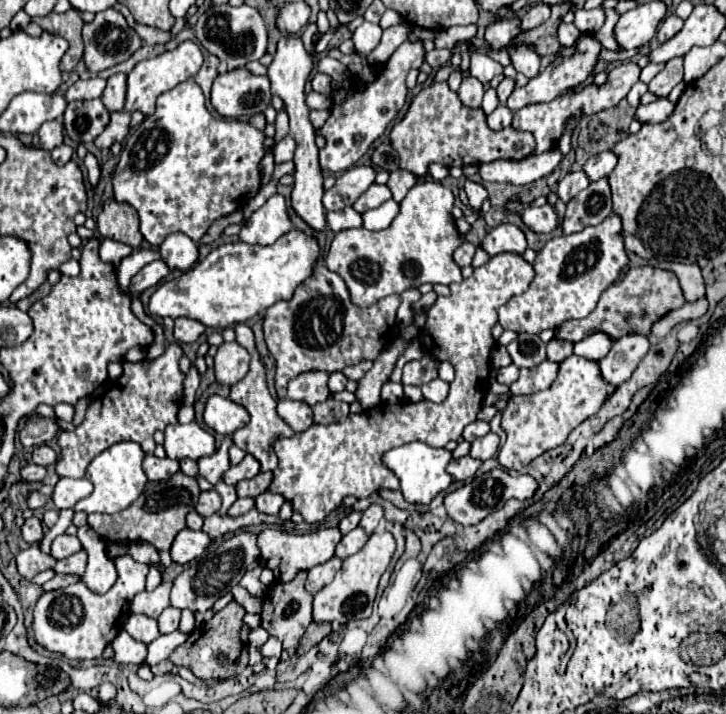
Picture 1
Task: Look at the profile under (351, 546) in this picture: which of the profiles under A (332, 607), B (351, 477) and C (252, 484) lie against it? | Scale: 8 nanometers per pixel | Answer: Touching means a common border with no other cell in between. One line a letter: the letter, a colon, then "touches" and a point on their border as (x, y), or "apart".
A: touches (358, 551)
B: apart
C: apart

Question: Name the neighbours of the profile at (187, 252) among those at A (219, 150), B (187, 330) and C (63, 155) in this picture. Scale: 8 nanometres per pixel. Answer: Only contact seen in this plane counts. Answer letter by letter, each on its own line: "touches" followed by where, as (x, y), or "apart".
A: touches (178, 232)
B: apart
C: apart

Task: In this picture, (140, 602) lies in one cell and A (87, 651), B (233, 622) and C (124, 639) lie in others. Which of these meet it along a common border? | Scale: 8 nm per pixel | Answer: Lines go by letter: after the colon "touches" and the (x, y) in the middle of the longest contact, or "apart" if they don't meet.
A: touches (133, 598)
B: apart
C: apart

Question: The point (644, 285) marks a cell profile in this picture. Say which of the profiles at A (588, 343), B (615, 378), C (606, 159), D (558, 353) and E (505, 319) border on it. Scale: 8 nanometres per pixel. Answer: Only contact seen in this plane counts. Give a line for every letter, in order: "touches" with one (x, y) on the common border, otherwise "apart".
A: touches (595, 332)
B: touches (630, 333)
C: apart
D: touches (565, 338)
E: touches (594, 307)

